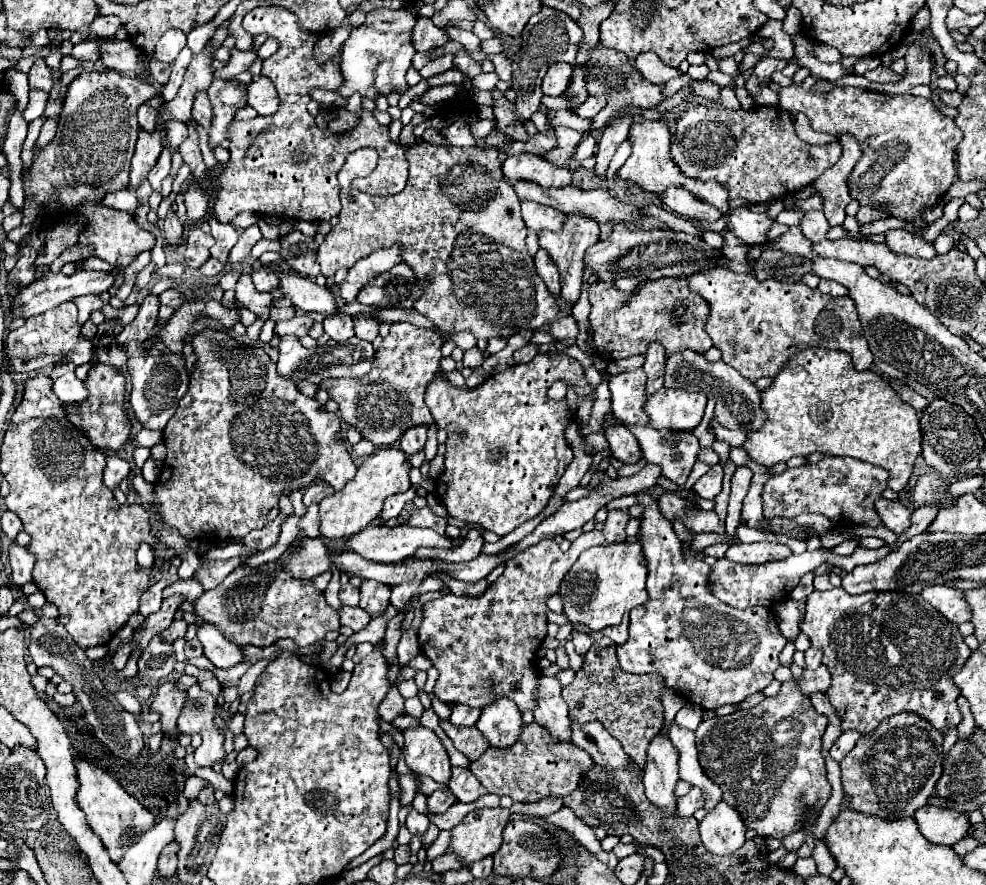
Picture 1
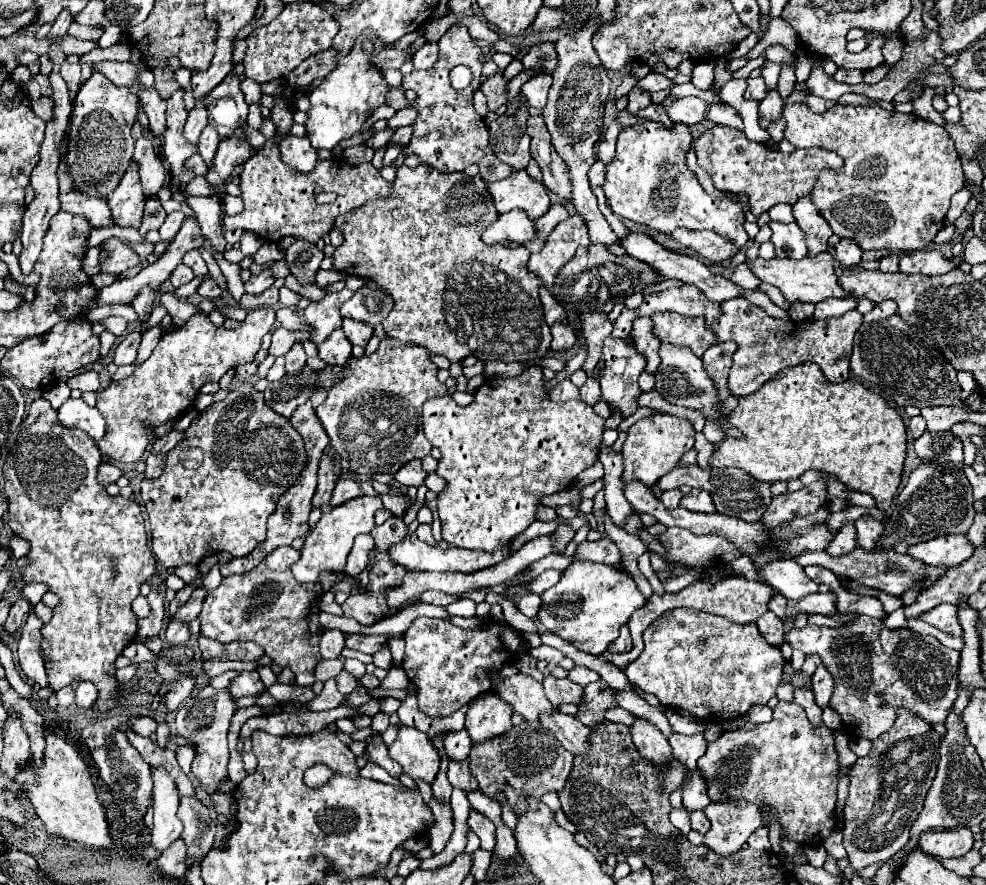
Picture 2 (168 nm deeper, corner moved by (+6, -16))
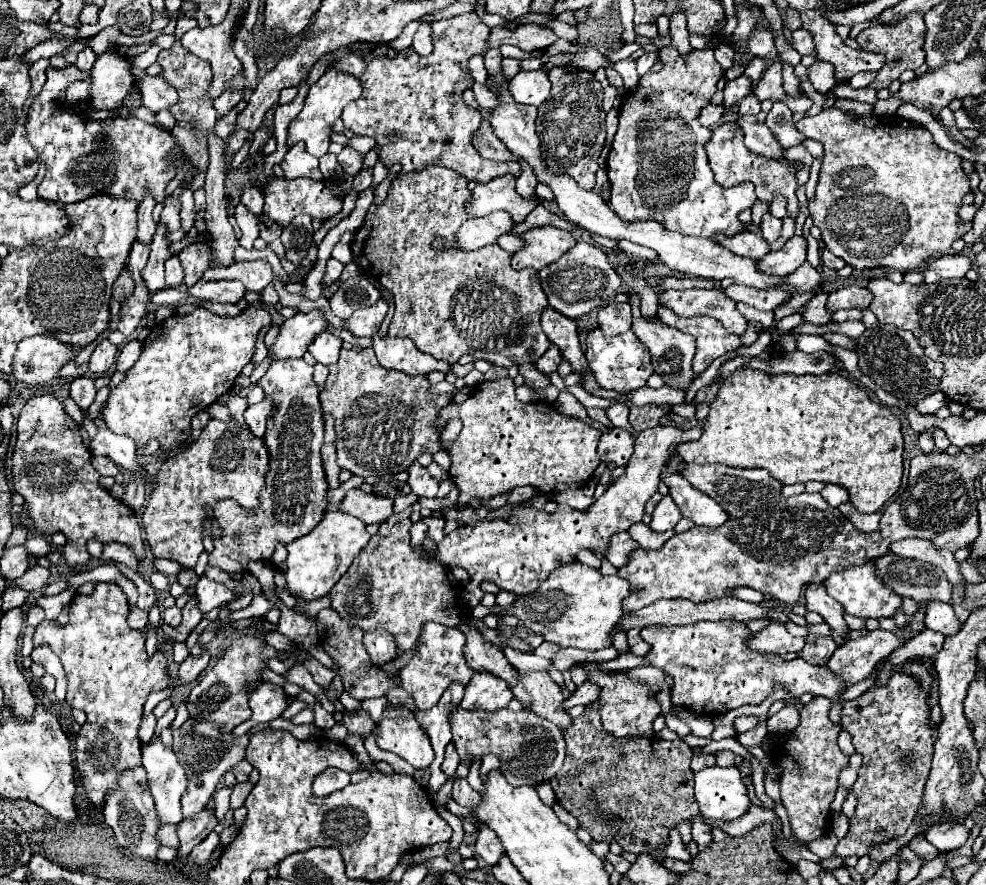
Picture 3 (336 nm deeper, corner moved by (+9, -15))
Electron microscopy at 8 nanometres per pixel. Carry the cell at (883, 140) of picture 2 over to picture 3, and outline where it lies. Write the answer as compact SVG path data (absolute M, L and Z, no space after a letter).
M832 107L800 119L796 129L804 137L822 141L824 145L820 179L814 199L808 201L808 211L814 225L822 231L826 247L850 267L886 267L902 273L922 269L928 259L944 255L952 241L960 239L970 229L970 225L960 225L956 215L962 197L970 191L968 177L962 173L962 157L940 149L926 127L898 115L850 119L846 111Z

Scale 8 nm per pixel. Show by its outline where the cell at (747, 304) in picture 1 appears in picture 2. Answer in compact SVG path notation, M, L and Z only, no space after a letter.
M695 286L669 288L643 298L643 304L636 309L623 308L619 318L613 322L613 338L627 338L632 330L633 320L637 316L651 316L655 312L677 312L689 316L705 316L707 324L717 334L719 342L733 340L739 344L739 350L733 354L733 364L729 370L729 390L733 396L753 394L761 384L777 376L785 368L797 364L813 362L821 368L829 382L845 382L849 378L849 358L853 350L853 336L863 322L863 314L851 310L837 318L811 320L811 322L785 322L771 318L765 310L757 308L745 298L733 298L727 302L711 302Z

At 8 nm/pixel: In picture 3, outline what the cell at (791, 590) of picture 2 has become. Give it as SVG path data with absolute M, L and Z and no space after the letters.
M806 583L806 591L804 591L804 599L806 599L806 607L808 611L816 611L824 617L824 621L830 625L832 629L832 637L836 641L840 641L850 629L842 617L842 607L838 607L838 601L834 601L822 583Z

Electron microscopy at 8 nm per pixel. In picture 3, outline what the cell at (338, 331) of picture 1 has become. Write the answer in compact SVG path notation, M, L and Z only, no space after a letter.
M322 333L322 335L318 335L318 337L310 343L310 347L308 347L308 351L312 353L312 357L314 357L318 363L322 363L322 365L332 365L332 363L336 363L338 357L340 357L340 349L342 349L342 339L336 337L336 335L332 335L332 333Z

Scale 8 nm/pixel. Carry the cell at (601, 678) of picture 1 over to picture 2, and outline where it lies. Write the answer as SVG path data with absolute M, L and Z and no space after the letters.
M605 680L593 682L585 688L585 698L583 704L579 704L579 712L577 712L577 720L581 720L585 726L593 728L599 722L603 722L603 714L607 708L613 708L615 698L611 688L607 686Z

